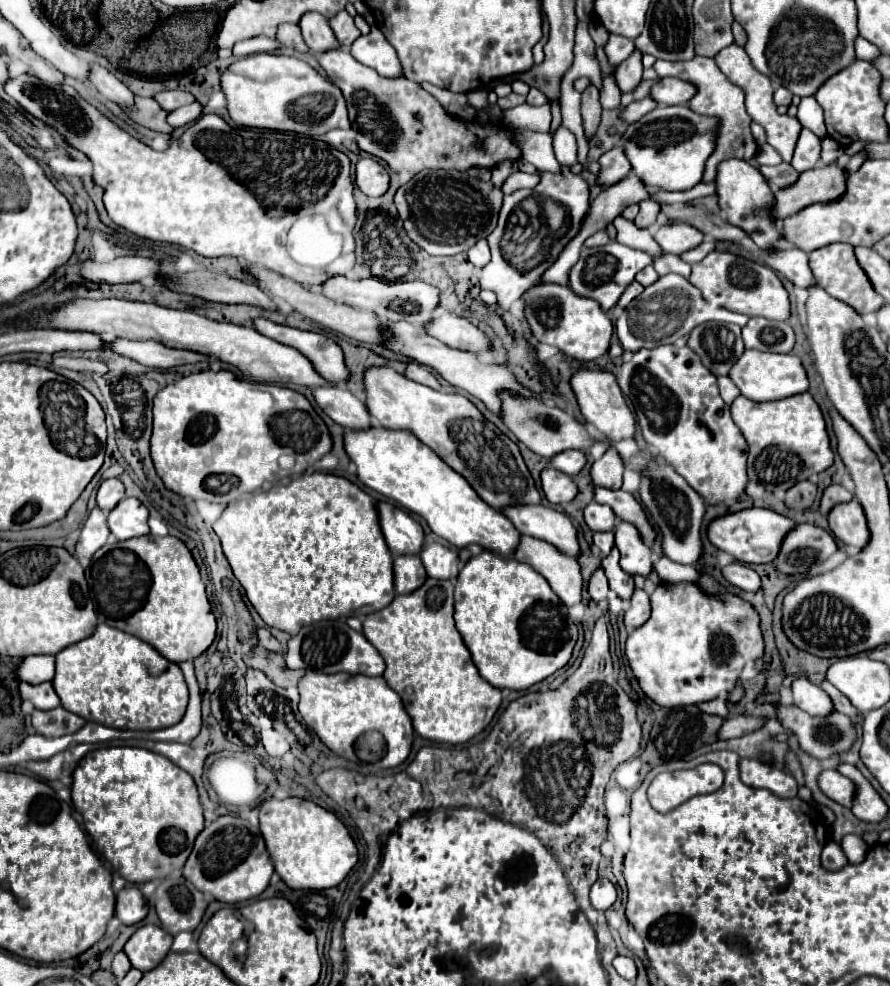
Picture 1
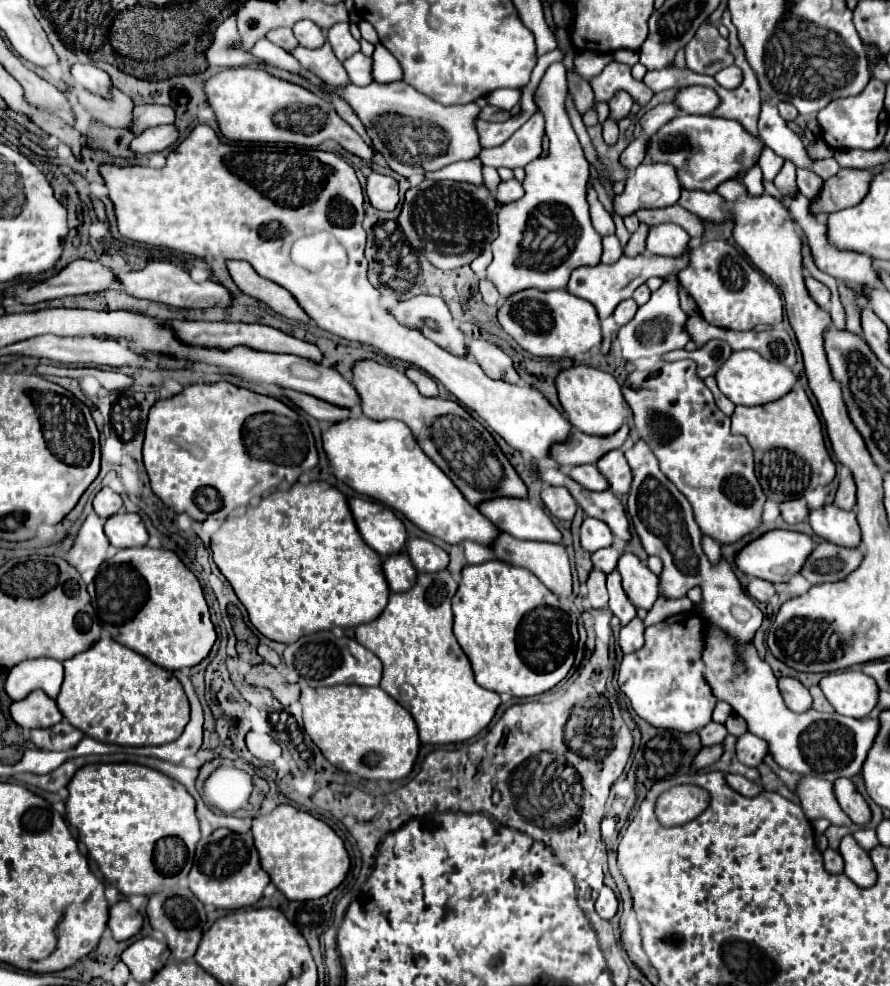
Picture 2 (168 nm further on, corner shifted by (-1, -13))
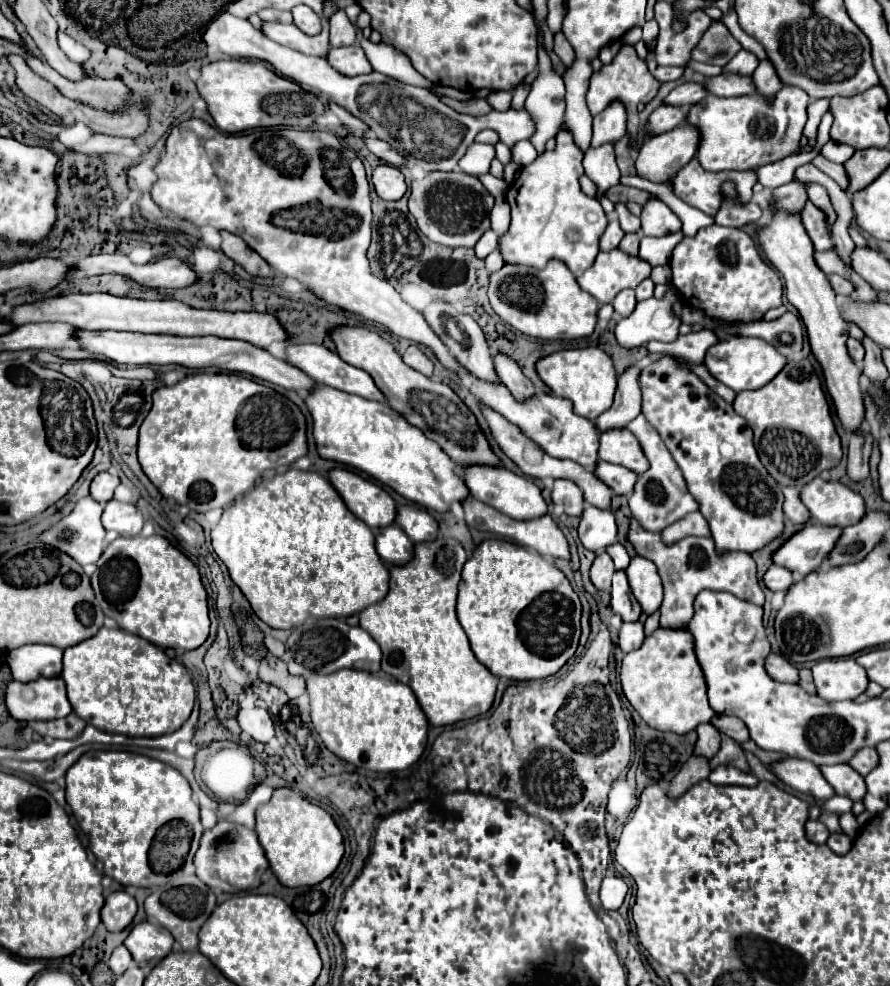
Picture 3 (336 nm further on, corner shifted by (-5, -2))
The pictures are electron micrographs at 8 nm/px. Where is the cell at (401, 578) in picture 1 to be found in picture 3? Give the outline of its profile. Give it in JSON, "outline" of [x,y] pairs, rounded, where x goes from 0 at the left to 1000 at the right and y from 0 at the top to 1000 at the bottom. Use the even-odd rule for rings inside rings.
{"outline":[[[444,531],[435,535],[426,535],[421,544],[421,556],[424,556],[424,562],[430,566],[430,570],[437,574],[457,572],[457,568],[462,568],[464,564],[462,546]]]}

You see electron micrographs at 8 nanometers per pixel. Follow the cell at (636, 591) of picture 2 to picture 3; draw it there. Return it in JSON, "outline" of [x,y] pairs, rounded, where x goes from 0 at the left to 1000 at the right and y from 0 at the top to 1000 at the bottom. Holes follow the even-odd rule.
{"outline":[[[713,564],[702,580],[707,586],[709,600],[720,613],[720,619],[725,623],[734,623],[736,619],[740,619],[743,609],[745,609],[745,596],[743,596],[738,576],[729,568]]]}

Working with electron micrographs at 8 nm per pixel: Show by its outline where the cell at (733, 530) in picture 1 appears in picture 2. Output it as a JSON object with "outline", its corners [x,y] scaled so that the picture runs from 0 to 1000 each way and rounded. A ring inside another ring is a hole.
{"outline":[[[869,537],[857,541],[855,545],[846,547],[844,551],[839,551],[828,563],[826,563],[826,573],[830,579],[835,579],[837,583],[844,585],[853,585],[857,589],[866,589],[866,591],[882,591],[887,589],[898,575],[902,575],[907,563],[911,563],[916,551],[909,543],[904,541],[893,541],[893,539],[880,539],[880,537]],[[846,581],[860,581],[860,583],[846,583]]]}

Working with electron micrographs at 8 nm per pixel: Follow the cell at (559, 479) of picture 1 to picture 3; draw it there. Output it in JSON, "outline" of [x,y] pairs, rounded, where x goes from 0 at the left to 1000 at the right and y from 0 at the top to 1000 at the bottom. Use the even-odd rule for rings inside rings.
{"outline":[[[624,487],[621,493],[621,511],[633,513],[637,523],[653,523],[655,521],[655,501],[648,491],[639,487]]]}

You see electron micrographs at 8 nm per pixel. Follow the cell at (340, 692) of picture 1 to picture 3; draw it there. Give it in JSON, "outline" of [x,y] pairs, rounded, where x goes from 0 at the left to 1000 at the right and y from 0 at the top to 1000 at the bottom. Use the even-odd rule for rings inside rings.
{"outline":[[[381,680],[367,686],[349,684],[344,689],[344,700],[349,706],[352,736],[358,742],[363,755],[383,771],[401,779],[412,779],[417,783],[446,783],[457,781],[473,769],[480,755],[482,730],[473,720],[464,700],[457,694],[444,690],[429,680],[421,683],[408,680]]]}

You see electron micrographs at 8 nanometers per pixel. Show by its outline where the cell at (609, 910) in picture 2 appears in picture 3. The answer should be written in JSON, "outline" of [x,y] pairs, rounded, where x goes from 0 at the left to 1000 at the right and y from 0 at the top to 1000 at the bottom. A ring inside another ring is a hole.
{"outline":[[[680,888],[678,897],[675,897],[675,917],[680,923],[696,923],[696,919],[700,917],[702,909],[704,909],[704,897],[696,890],[696,888]]]}

